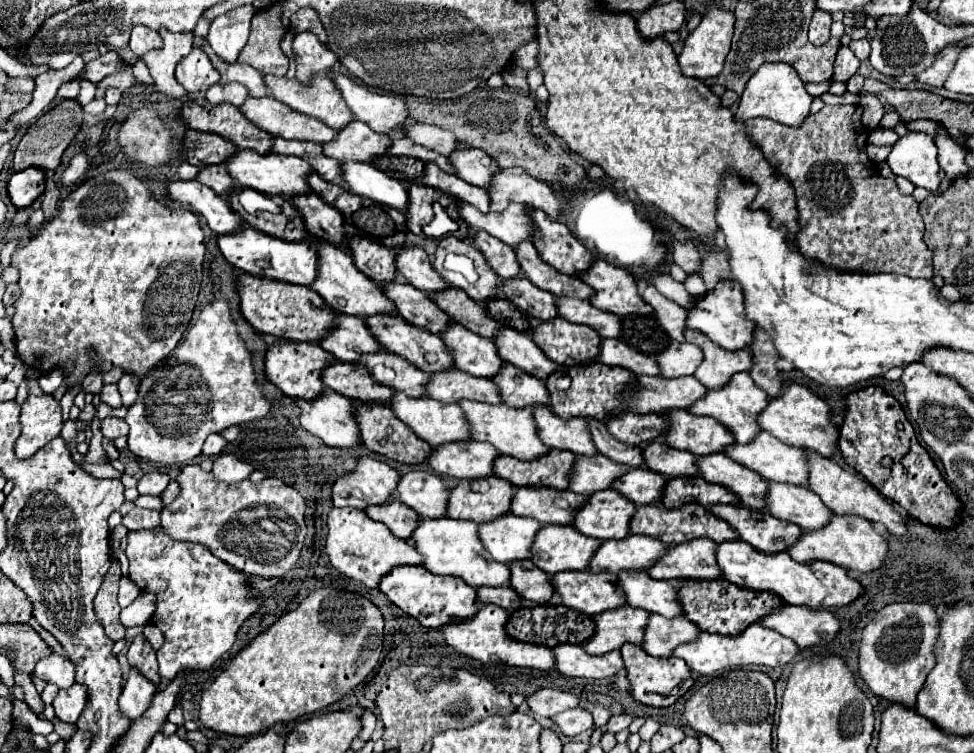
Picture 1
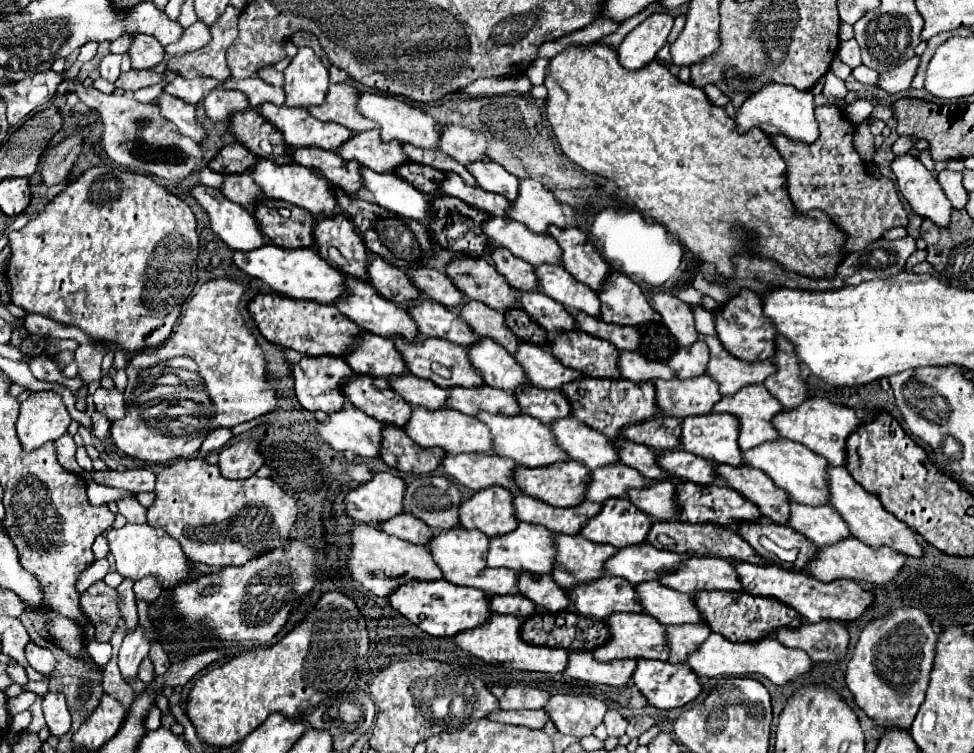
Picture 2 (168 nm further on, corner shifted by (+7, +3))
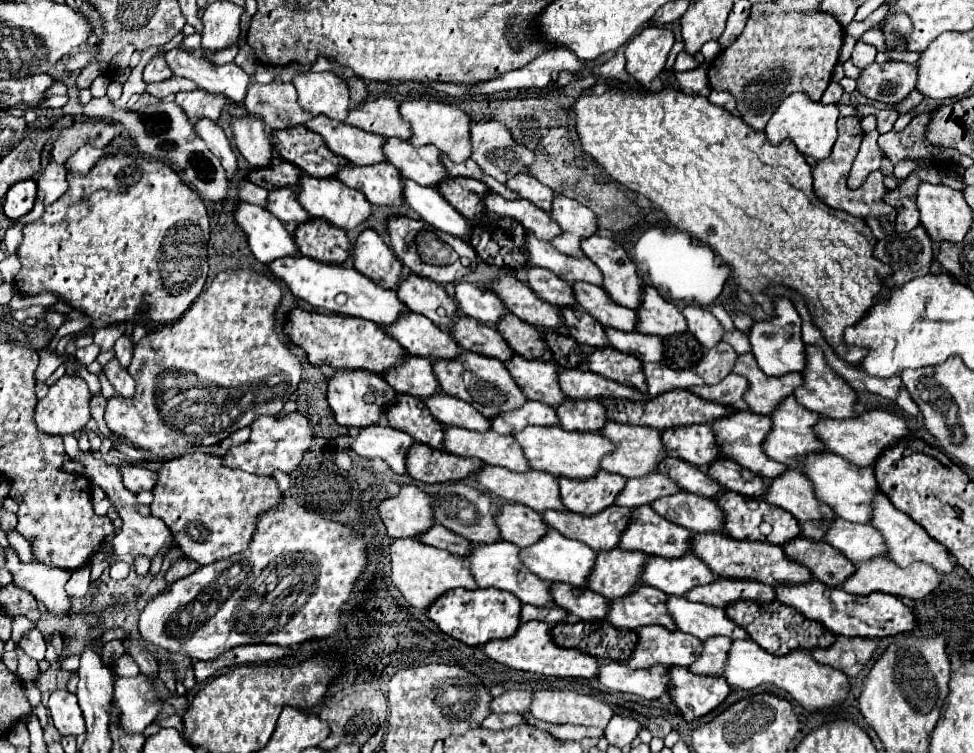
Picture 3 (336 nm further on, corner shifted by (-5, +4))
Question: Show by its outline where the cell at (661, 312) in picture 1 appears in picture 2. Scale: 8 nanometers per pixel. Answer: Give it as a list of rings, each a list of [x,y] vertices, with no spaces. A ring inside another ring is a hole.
[[[666,292],[654,294],[654,308],[682,346],[692,346],[698,340],[692,308],[684,304],[678,296]]]

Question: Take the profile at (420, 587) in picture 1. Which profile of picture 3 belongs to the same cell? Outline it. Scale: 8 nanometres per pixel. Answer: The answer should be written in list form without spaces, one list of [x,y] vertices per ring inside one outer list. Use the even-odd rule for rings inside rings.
[[[476,589],[476,591],[446,591],[428,607],[426,615],[442,629],[442,633],[466,643],[466,645],[484,645],[492,639],[506,639],[516,633],[520,625],[520,599],[508,591],[496,589]]]

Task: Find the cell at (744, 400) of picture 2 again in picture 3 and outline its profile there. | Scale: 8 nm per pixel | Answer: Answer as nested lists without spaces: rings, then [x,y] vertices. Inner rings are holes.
[[[792,395],[788,399],[784,399],[784,403],[780,403],[780,407],[776,407],[776,411],[772,411],[772,415],[770,415],[772,429],[770,429],[768,437],[764,439],[764,445],[762,445],[764,453],[774,461],[780,461],[780,463],[792,467],[794,457],[808,455],[808,453],[814,453],[814,451],[824,451],[824,445],[816,439],[816,435],[812,431],[812,425],[816,425],[818,417],[820,417],[818,413],[802,407]]]

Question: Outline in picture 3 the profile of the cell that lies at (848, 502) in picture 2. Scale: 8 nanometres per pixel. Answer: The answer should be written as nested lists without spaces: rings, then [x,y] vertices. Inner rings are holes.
[[[876,493],[876,497],[872,499],[872,521],[870,521],[884,537],[886,545],[888,545],[888,557],[900,565],[900,567],[908,567],[914,561],[924,561],[928,565],[932,565],[936,571],[940,573],[950,573],[954,563],[950,561],[950,553],[944,545],[940,545],[938,541],[934,541],[918,523],[914,523],[906,513],[898,511],[890,499],[884,493]]]

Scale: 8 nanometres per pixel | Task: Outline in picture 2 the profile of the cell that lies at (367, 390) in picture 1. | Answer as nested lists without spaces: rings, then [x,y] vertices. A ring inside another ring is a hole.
[[[354,376],[344,386],[344,396],[382,424],[404,428],[412,416],[412,406],[384,378]]]

